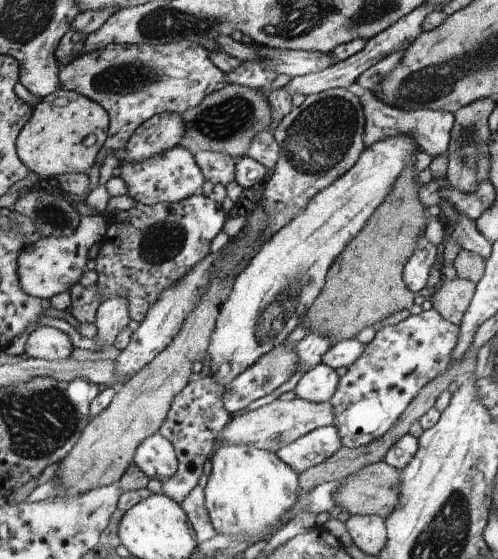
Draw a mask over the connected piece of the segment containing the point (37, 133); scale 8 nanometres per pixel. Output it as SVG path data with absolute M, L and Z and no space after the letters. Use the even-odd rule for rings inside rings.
M63 87L41 100L27 125L20 132L17 142L18 155L31 171L42 177L56 177L62 173L87 174L100 149L108 139L110 116L108 111L89 97ZM95 135L94 145L86 147L86 137Z

